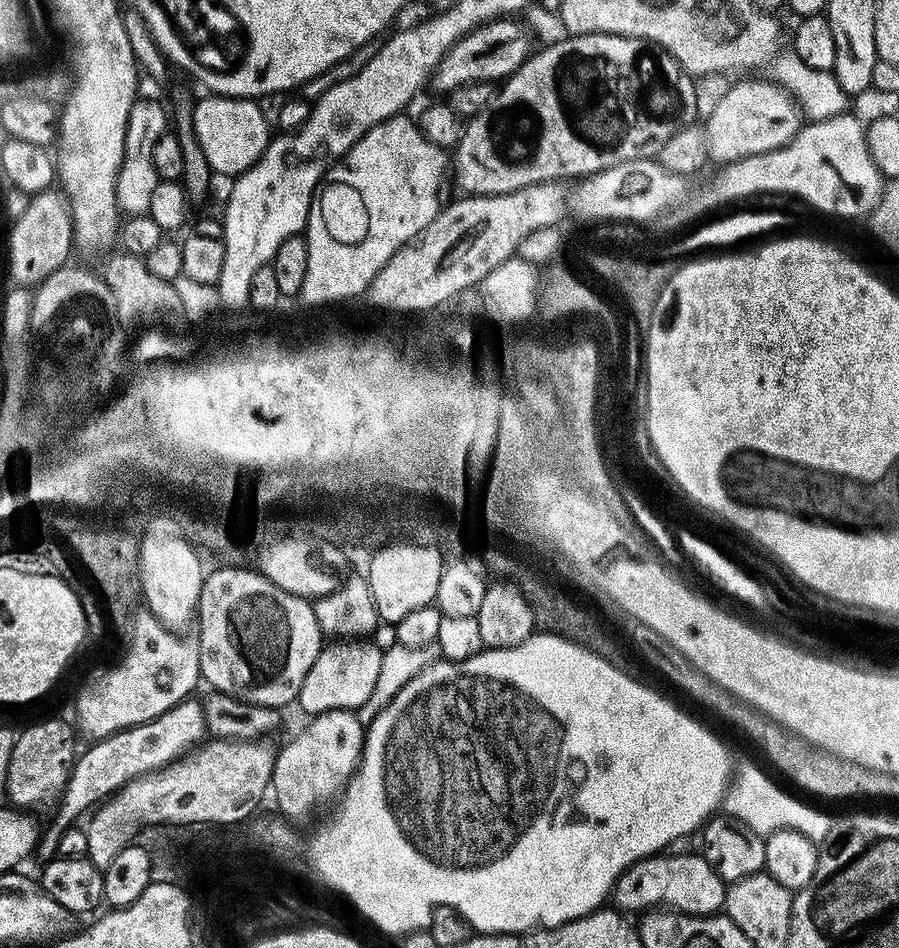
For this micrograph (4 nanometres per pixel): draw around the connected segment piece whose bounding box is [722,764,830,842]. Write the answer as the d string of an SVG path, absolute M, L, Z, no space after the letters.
M748 764L741 772L739 769L733 775L732 783L728 785L728 790L724 793L722 808L727 815L746 822L746 826L750 826L750 830L754 830L762 837L767 838L773 832L781 832L783 828L789 828L810 838L813 842L823 842L828 833L830 816L819 812L816 808L811 808L808 804L803 804L799 800L801 797L796 796L783 792L762 769Z

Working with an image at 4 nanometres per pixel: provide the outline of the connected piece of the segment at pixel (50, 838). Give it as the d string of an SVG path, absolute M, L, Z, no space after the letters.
M188 698L183 702L175 705L172 709L155 718L151 722L146 722L138 726L127 728L119 732L112 733L108 737L99 739L100 742L90 747L84 754L75 761L74 767L71 770L71 775L68 778L66 785L63 787L62 795L59 797L60 813L52 820L52 825L48 829L43 829L42 835L38 840L39 851L55 853L59 846L59 838L67 829L77 823L76 816L80 816L84 811L91 809L97 803L96 796L100 796L103 792L105 794L112 794L131 781L137 776L149 774L151 772L159 771L171 764L172 762L181 759L187 750L193 749L196 745L201 743L200 739L206 734L206 727L204 724L204 710L203 705L194 698Z

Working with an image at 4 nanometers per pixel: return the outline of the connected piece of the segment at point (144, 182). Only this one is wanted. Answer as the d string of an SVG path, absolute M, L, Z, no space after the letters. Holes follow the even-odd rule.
M137 99L130 110L130 118L126 126L126 142L124 143L124 157L122 166L118 170L116 179L116 207L121 213L126 212L129 217L143 216L151 209L154 190L158 177L154 170L154 142L162 138L170 128L170 112L156 100ZM145 128L148 132L143 132ZM144 207L144 208L143 208Z

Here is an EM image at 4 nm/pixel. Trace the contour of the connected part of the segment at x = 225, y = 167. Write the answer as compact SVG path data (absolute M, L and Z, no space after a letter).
M204 94L195 101L192 114L194 134L206 154L206 160L211 164L213 173L232 172L239 174L255 165L267 150L270 141L268 120L252 98L239 96L218 96Z

